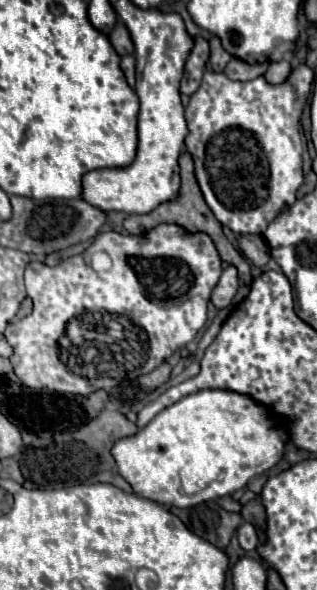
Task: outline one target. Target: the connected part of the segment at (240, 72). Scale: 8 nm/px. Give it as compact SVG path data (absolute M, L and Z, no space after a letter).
M231 59L227 63L227 69L225 69L225 75L233 81L251 81L255 77L261 77L267 69L267 63L257 63L257 65L249 65L241 59Z

